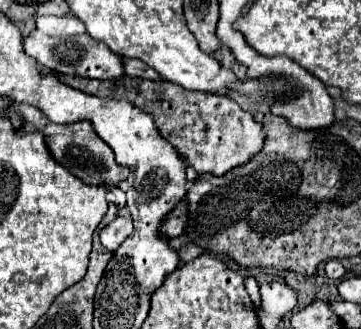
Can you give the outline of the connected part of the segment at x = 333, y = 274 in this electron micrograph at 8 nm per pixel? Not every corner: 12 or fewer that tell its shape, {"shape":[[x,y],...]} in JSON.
{"shape":[[339,260],[325,262],[325,274],[333,280],[343,278],[345,268]]}

